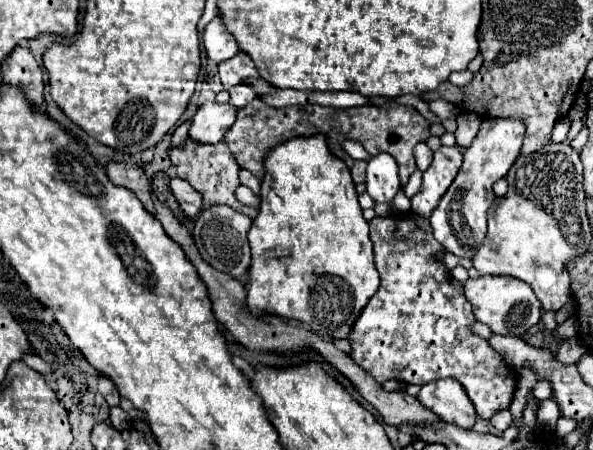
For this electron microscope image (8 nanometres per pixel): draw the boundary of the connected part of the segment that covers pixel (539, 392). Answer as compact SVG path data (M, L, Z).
M539 380L539 382L535 384L535 388L533 388L533 396L535 396L537 400L547 400L547 398L551 398L551 384L549 384L547 380Z

